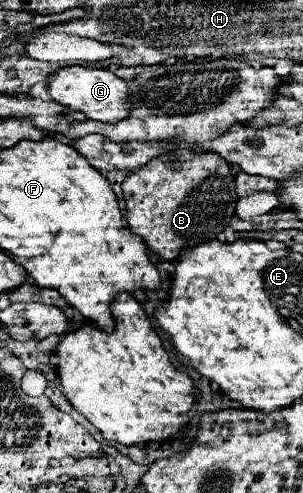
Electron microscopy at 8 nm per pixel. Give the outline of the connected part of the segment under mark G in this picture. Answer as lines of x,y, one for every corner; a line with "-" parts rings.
80,65
64,67
50,77
48,93
56,103
72,107
74,111
84,113
88,119
102,123
118,123
126,119
132,109
126,81
116,77
110,69
102,69
102,67
80,67

